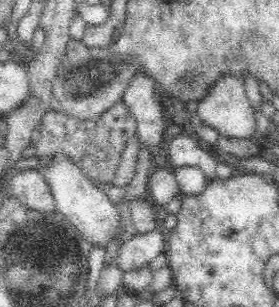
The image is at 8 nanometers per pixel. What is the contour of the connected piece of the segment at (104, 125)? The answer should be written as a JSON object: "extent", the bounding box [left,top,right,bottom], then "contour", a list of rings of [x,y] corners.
{"extent":[31,101,136,186],"contour":[[[120,101],[110,110],[98,114],[96,118],[76,118],[63,111],[48,110],[43,120],[33,130],[31,144],[34,144],[37,157],[50,161],[54,161],[56,157],[64,157],[76,165],[90,180],[110,186],[112,180],[115,179],[122,154],[126,150],[126,144],[134,134],[136,134],[136,121],[132,120],[128,114],[128,109],[124,108],[124,103]]]}

